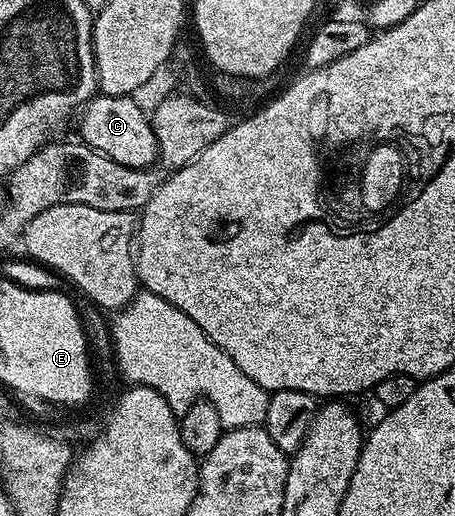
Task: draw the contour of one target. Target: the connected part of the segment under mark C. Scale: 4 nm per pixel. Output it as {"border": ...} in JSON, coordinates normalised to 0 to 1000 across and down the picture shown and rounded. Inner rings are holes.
{"border":[[[290,184],[204,186],[185,207],[176,209],[178,262],[176,275],[200,289],[244,304],[244,312],[262,312],[262,320],[279,320],[288,328],[314,328],[338,322],[347,314],[352,281],[345,277],[341,250],[330,225],[297,200]]]}

